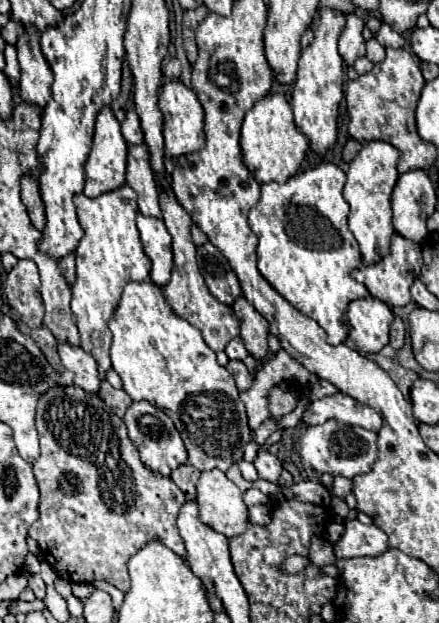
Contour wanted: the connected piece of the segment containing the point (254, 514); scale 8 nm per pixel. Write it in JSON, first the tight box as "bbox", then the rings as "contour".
{"bbox":[249,505,271,525],"contour":[[[256,505],[254,508],[249,509],[249,520],[258,522],[260,525],[268,524],[271,520],[270,509],[266,505]]]}

